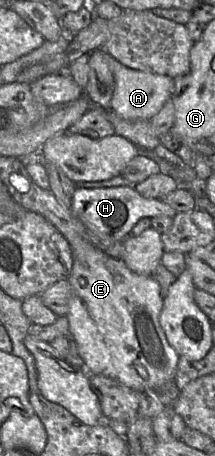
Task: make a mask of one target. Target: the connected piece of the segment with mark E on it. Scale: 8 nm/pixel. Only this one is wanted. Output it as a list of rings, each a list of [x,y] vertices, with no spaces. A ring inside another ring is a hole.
[[[92,247],[91,252],[78,252],[78,259],[73,255],[73,266],[67,281],[71,286],[69,310],[66,314],[70,336],[77,343],[88,374],[109,377],[136,392],[156,390],[175,379],[179,355],[168,343],[159,323],[164,299],[153,275],[135,274],[123,260]]]

